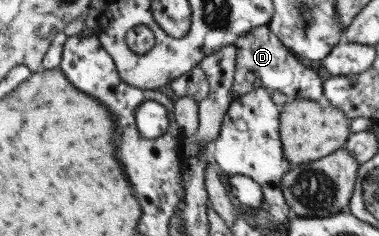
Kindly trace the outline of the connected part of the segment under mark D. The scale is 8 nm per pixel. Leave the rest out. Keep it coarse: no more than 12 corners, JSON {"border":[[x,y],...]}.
{"border":[[266,25],[238,36],[230,98],[322,101],[322,73]]}

